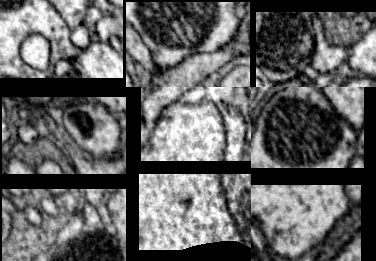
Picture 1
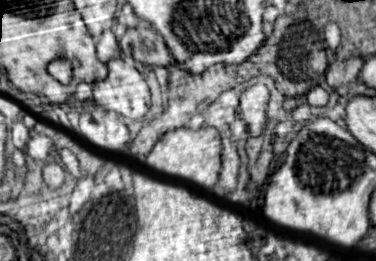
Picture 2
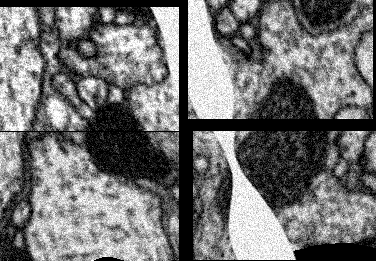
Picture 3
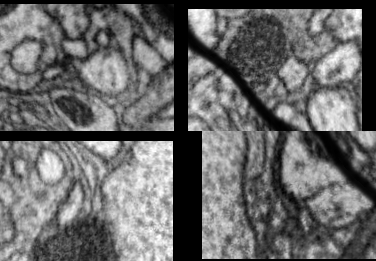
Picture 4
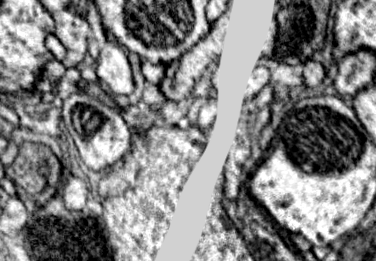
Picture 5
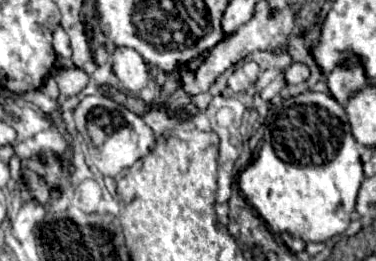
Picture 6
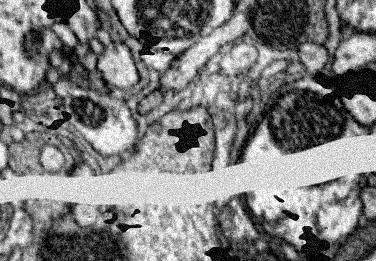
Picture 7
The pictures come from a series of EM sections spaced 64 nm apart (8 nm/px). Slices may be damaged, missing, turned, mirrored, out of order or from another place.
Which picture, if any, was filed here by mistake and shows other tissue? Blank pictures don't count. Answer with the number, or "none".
3

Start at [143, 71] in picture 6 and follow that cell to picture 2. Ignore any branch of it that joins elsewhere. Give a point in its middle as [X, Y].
[125, 94]

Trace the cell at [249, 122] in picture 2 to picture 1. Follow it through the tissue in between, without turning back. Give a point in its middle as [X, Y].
[235, 86]

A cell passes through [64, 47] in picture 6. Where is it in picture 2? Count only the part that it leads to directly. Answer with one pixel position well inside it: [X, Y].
[107, 46]

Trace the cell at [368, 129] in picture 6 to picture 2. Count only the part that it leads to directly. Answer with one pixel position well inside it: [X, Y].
[371, 120]

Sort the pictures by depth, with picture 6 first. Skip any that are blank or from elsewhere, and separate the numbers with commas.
6, 5, 7, 4, 1, 2

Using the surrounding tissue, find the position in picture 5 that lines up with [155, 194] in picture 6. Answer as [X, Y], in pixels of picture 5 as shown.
[136, 193]

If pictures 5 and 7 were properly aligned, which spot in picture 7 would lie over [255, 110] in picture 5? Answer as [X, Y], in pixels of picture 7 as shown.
[242, 85]

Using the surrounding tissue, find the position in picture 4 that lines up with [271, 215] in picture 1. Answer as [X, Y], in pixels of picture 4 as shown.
[316, 194]

